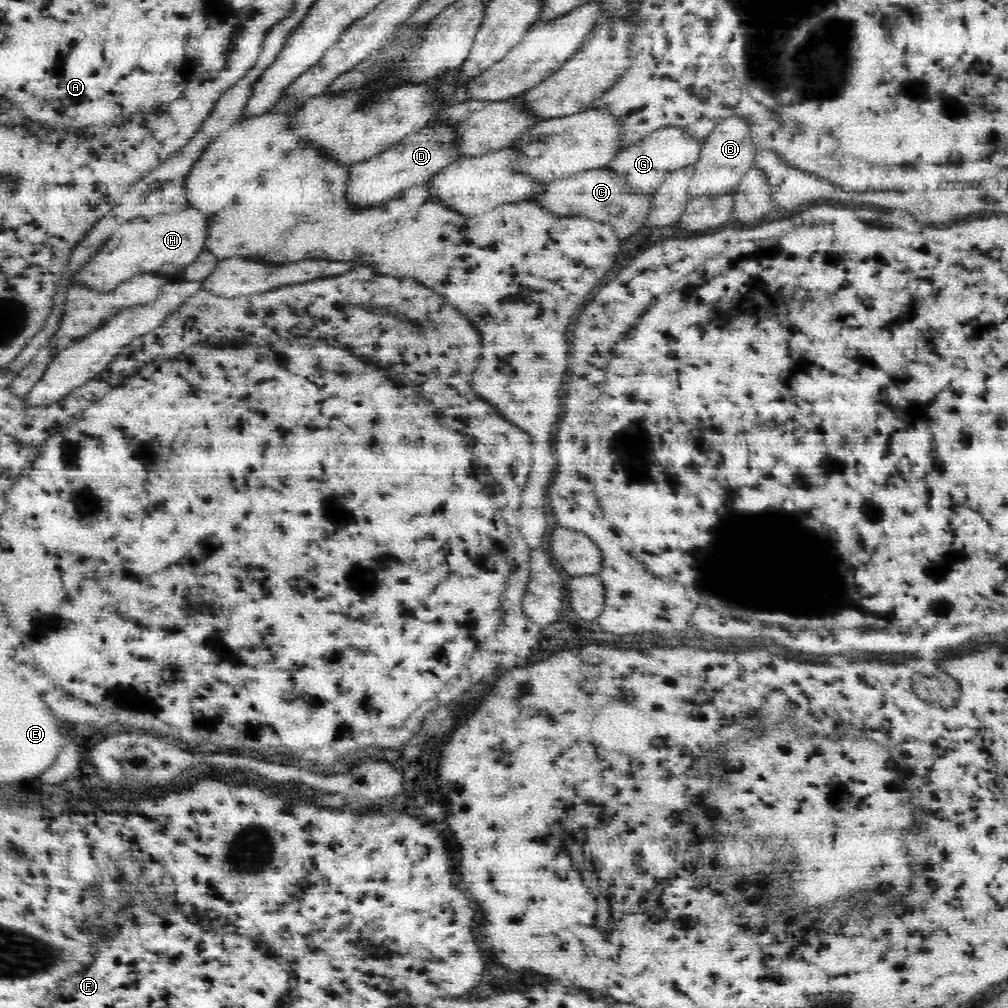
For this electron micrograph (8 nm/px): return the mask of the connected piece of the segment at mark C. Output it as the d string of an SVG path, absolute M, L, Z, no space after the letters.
M606 167L588 169L563 179L544 183L540 194L533 200L556 216L577 216L602 224L609 224L619 239L628 238L638 228L643 228L652 208L653 195L634 193L630 185Z

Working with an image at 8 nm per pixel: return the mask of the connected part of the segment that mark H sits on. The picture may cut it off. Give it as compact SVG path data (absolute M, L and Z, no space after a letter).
M198 210L176 211L164 216L141 215L119 226L96 256L76 273L72 282L82 282L98 291L111 291L132 276L160 270L162 264L192 264L206 248L204 240L208 236L207 223L198 216Z

